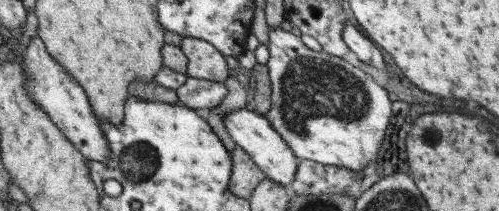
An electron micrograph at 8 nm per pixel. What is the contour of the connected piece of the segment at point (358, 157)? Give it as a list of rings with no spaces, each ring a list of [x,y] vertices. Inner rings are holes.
[[[269,27],[269,59],[272,79],[272,106],[265,114],[280,132],[300,161],[345,167],[361,173],[361,169],[377,159],[391,101],[387,93],[369,77],[369,72],[351,66],[342,58],[321,50],[309,49],[301,37],[279,27]]]

